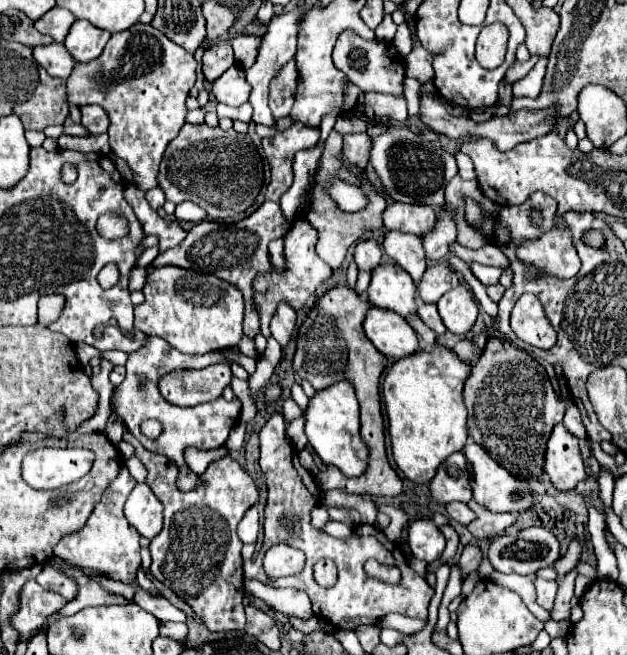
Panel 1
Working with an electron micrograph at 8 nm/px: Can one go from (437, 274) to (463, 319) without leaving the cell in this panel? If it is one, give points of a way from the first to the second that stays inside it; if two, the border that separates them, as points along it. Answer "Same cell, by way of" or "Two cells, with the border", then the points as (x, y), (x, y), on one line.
Two cells, with the border (436, 304), (442, 295), (463, 283)

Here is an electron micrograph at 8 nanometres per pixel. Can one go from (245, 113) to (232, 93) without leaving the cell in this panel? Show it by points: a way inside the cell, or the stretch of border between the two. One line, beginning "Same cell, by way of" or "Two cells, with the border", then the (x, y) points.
Two cells, with the border (218, 103), (229, 105), (230, 107), (240, 107), (240, 105), (243, 105), (244, 103), (248, 102)

